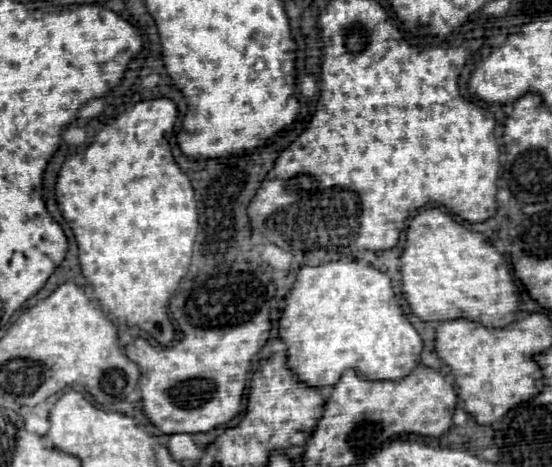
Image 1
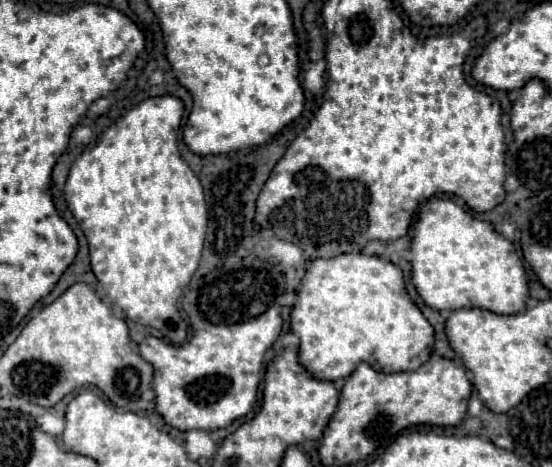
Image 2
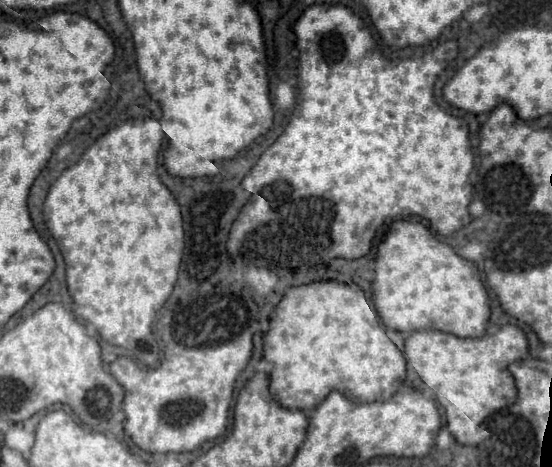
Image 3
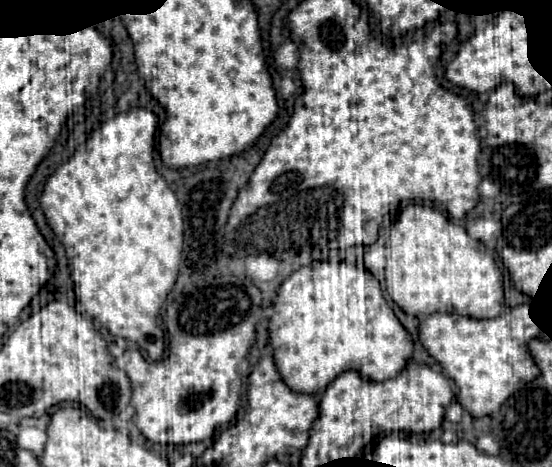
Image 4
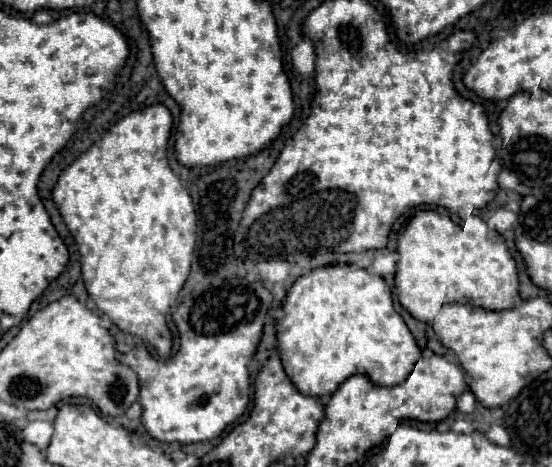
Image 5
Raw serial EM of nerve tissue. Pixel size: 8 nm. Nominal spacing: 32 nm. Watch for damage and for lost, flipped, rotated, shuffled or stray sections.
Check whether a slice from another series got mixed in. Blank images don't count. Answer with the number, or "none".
none

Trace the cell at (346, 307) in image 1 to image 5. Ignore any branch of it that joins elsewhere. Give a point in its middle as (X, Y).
(340, 322)

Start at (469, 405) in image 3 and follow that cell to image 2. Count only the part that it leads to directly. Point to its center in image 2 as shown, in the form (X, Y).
(509, 355)

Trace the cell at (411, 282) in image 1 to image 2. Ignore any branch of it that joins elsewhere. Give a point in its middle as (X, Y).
(459, 262)

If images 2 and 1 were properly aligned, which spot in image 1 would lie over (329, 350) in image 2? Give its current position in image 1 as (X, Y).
(314, 358)

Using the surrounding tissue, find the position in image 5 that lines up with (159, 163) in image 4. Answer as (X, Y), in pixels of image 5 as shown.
(175, 161)

